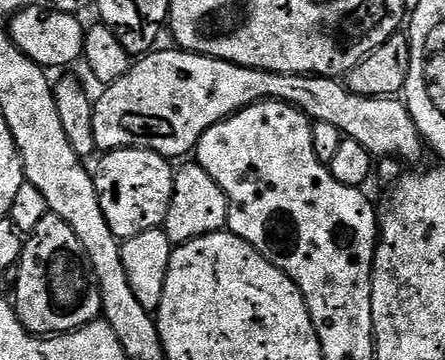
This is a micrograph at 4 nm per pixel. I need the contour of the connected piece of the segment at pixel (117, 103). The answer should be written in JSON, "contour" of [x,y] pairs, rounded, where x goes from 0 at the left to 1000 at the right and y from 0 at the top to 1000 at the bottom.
{"contour":[[[382,131],[382,136],[355,133],[342,147],[326,150],[315,161],[290,194],[285,208],[276,208],[276,219],[267,219],[254,236],[243,239],[234,250],[236,258],[222,267],[209,286],[209,339],[213,342],[213,397],[220,417],[243,419],[249,414],[337,414],[357,431],[382,442],[407,436],[413,425],[431,428],[443,411],[447,386],[456,378],[483,342],[506,333],[508,325],[535,314],[537,306],[551,303],[557,292],[575,292],[580,281],[645,281],[649,289],[676,306],[697,336],[719,342],[724,347],[742,347],[766,367],[782,389],[798,397],[816,397],[816,408],[825,408],[825,419],[836,425],[840,439],[856,436],[894,436],[901,447],[937,447],[946,436],[946,422],[957,422],[960,406],[946,378],[944,364],[933,353],[933,331],[924,331],[919,303],[910,294],[908,278],[892,269],[809,269],[796,258],[787,258],[782,244],[764,222],[744,214],[708,214],[681,208],[654,208],[652,203],[602,203],[600,197],[582,197],[580,192],[557,192],[555,186],[537,186],[528,175],[510,175],[494,169],[481,158],[458,158],[454,147],[420,147],[413,136]]]}

